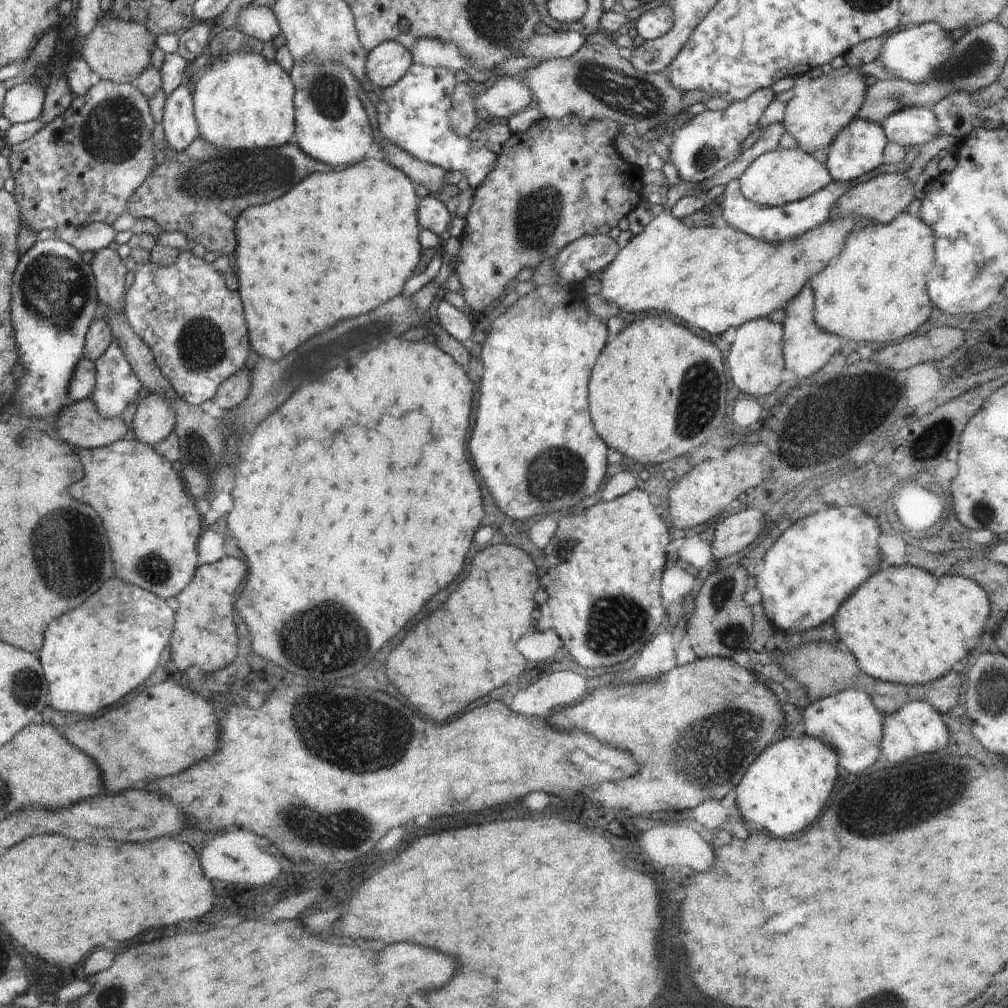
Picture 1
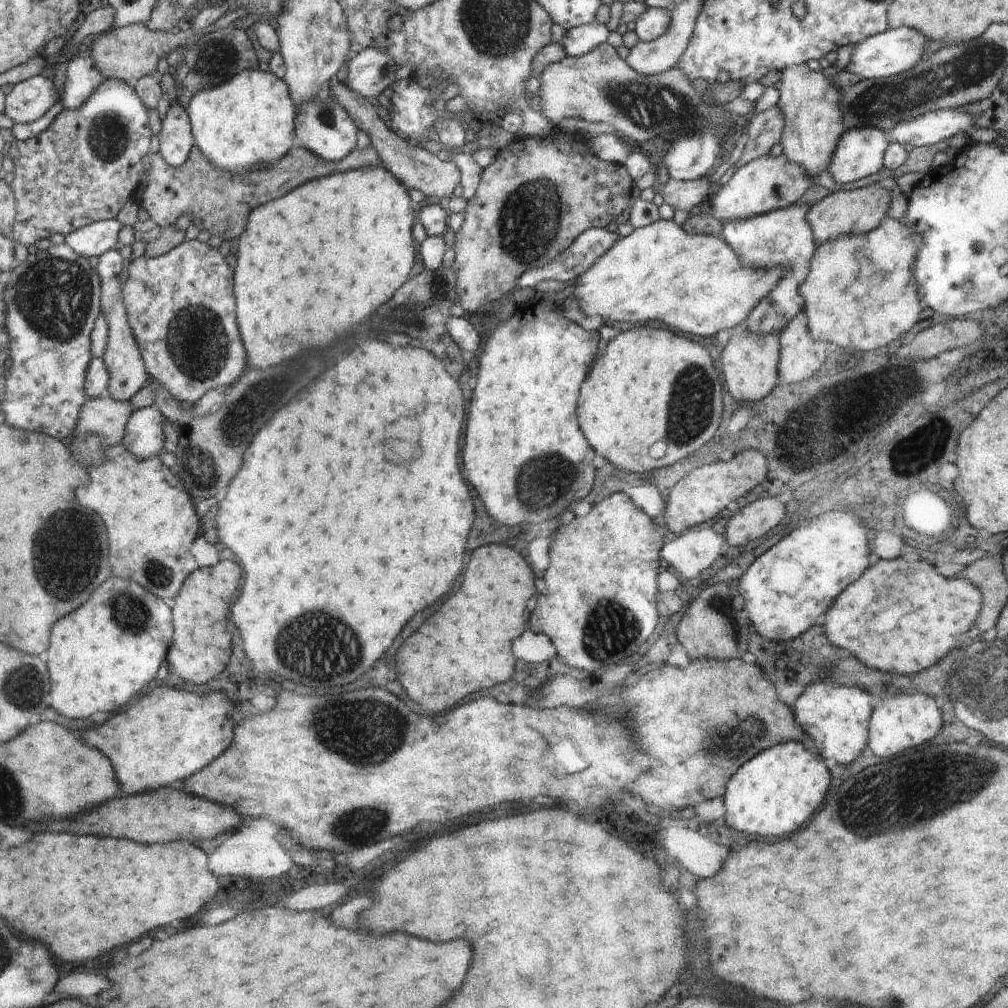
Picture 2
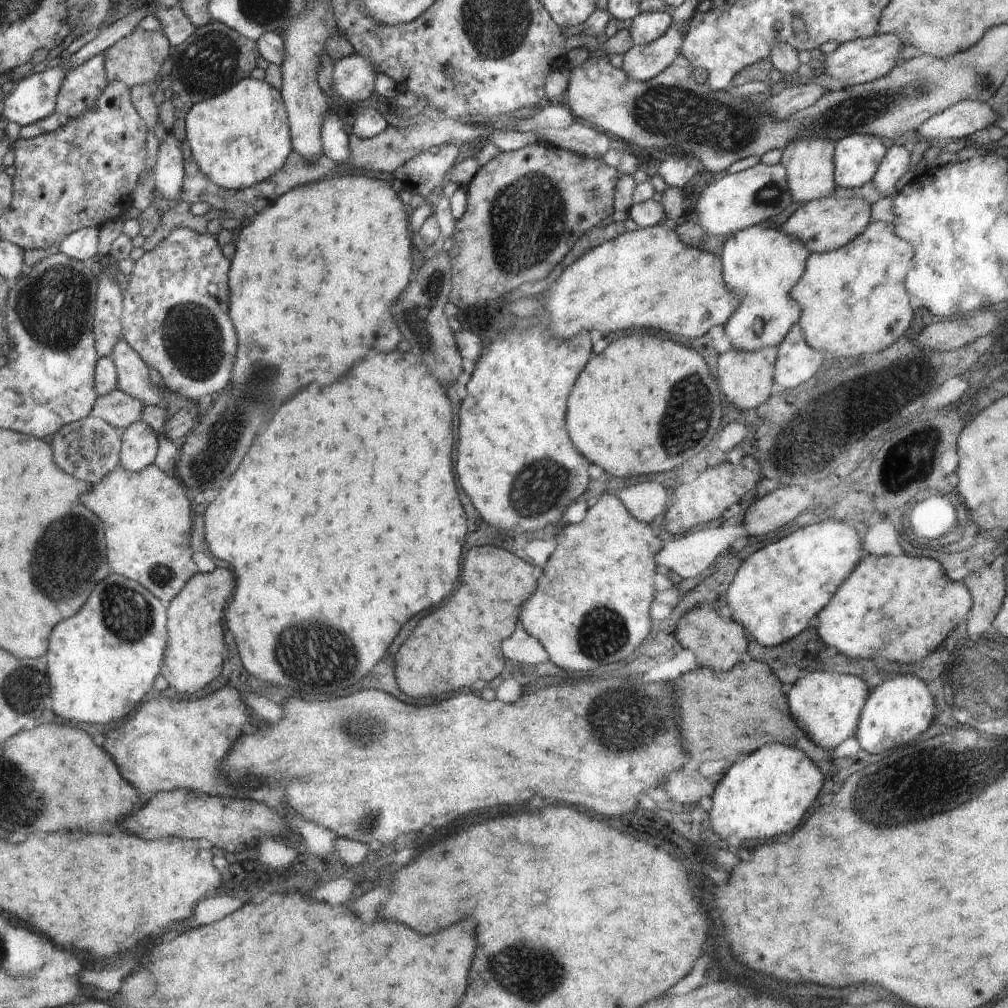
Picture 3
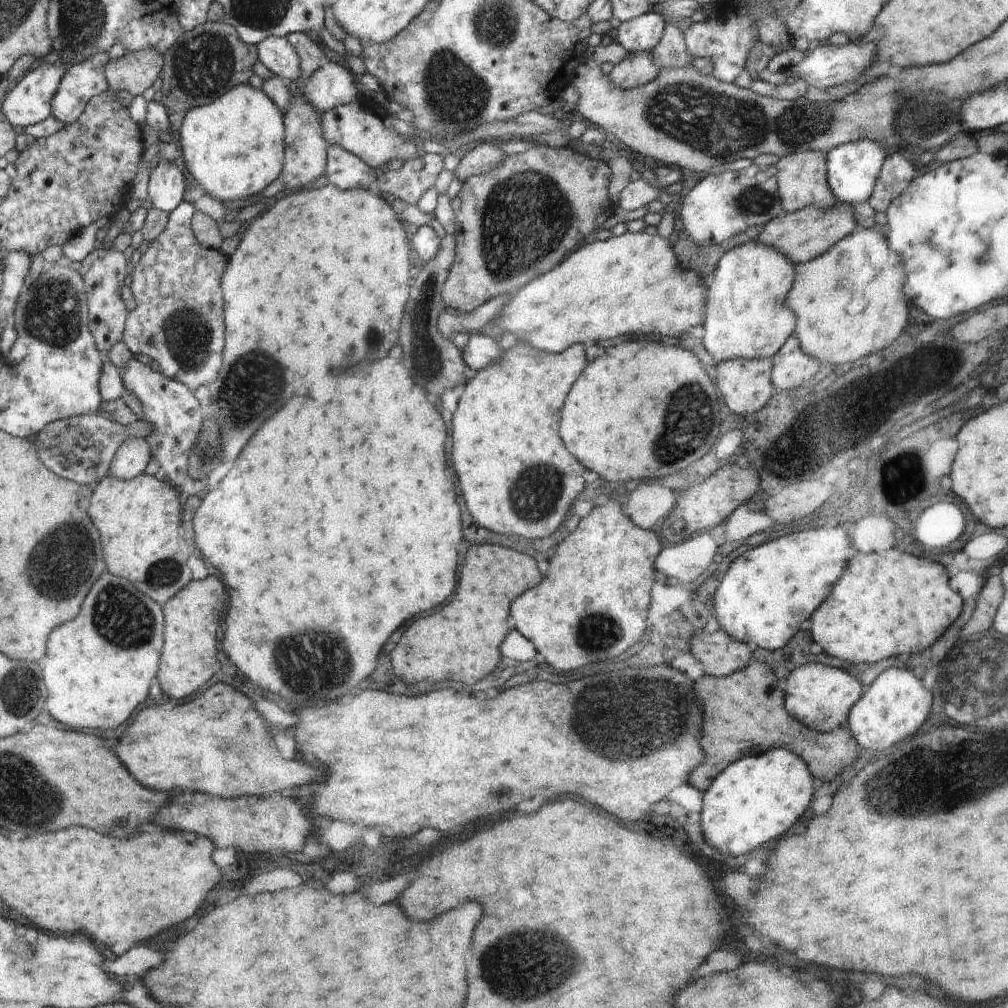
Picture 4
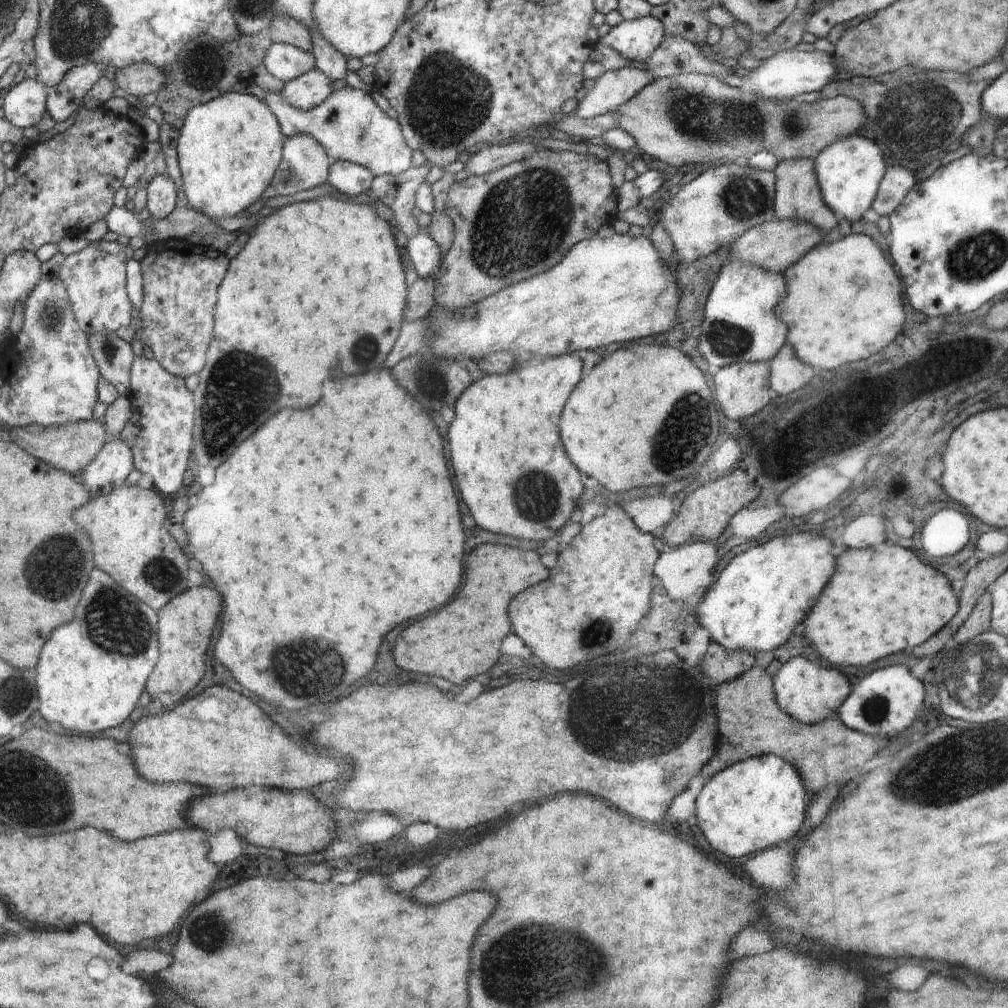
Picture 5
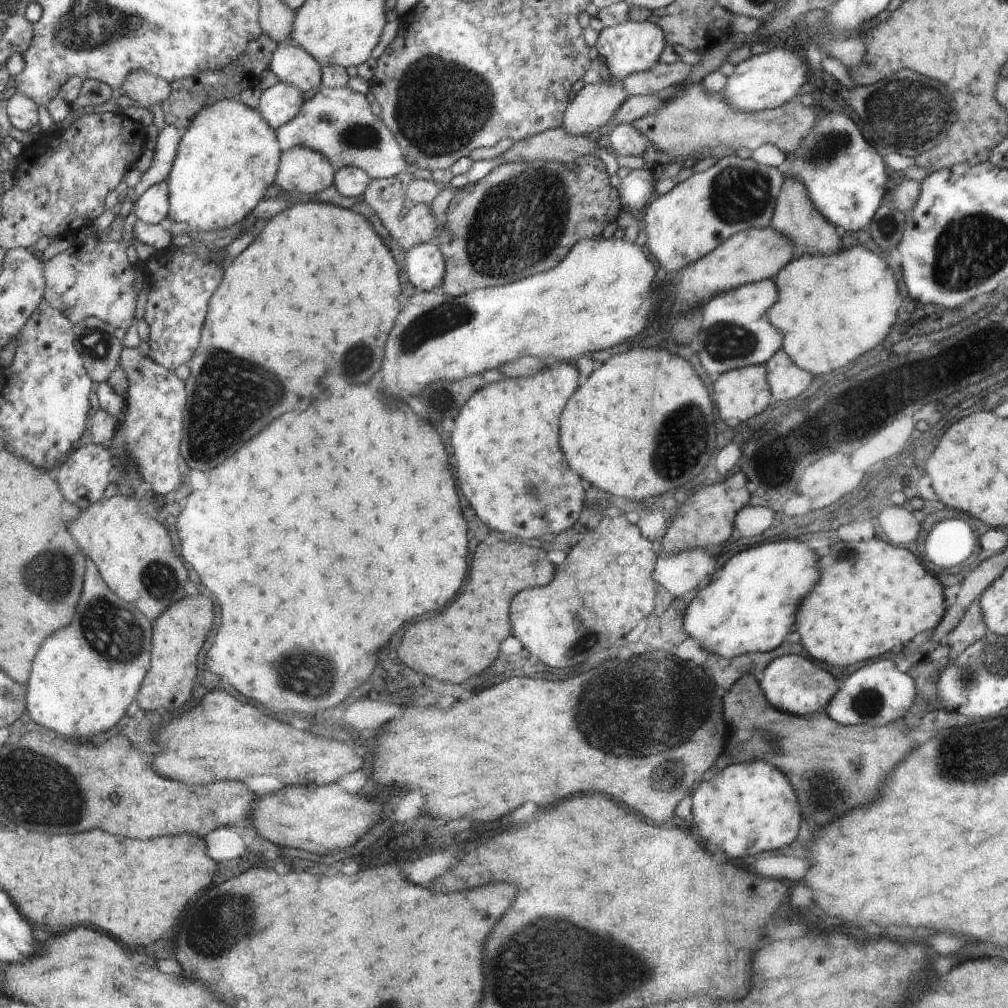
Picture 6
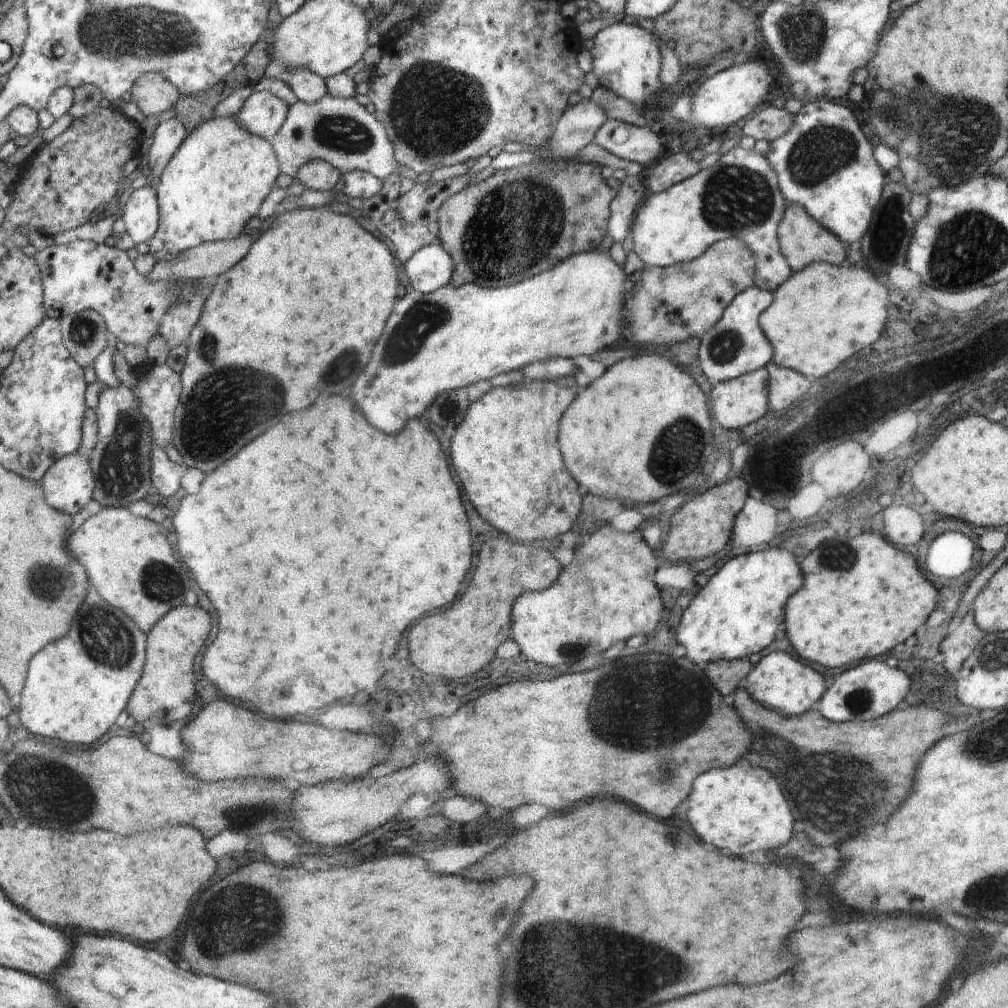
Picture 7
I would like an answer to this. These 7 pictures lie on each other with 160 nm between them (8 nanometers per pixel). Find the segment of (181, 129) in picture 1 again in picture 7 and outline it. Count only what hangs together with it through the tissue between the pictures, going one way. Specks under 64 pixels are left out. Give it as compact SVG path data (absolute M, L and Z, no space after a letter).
M145 185L134 190L124 206L122 218L130 238L136 245L154 237L161 221L156 188Z

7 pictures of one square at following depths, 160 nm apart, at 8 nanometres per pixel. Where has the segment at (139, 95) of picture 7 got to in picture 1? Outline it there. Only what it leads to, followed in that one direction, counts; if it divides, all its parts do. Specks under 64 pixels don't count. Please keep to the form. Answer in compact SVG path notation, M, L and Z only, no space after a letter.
M103 13L96 26L87 34L80 49L81 56L101 79L117 83L132 83L150 62L150 52L154 48L154 36L140 23L113 19Z

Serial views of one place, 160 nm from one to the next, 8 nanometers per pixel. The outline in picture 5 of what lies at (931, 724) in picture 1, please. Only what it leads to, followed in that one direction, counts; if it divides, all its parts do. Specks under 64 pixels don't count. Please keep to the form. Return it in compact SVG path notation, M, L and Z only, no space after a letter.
M893 665L868 674L852 687L837 716L848 728L873 737L889 737L906 730L918 718L924 702L924 685L904 665Z

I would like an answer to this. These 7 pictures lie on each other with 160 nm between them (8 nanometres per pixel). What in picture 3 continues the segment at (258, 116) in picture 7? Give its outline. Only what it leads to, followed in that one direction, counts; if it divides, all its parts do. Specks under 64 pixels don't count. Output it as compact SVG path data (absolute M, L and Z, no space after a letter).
M358 53L336 60L333 70L336 96L348 104L370 98L377 73L373 62Z

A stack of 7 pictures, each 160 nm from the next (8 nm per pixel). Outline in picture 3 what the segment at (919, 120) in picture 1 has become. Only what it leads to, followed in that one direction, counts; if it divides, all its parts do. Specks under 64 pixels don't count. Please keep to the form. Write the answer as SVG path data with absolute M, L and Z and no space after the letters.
M961 100L942 112L932 115L917 130L918 136L927 141L966 139L976 130L994 125L997 114L989 102Z

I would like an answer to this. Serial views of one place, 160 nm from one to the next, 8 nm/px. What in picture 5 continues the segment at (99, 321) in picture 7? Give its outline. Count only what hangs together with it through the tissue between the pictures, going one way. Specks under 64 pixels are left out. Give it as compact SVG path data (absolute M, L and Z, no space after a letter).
M105 329L87 333L87 339L92 358L95 358L96 366L100 368L101 378L116 387L119 395L128 395L130 366L135 356L131 344Z

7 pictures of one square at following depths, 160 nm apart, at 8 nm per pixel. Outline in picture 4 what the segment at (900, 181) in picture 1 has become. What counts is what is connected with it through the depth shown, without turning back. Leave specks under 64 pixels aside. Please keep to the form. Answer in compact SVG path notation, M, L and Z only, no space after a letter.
M841 203L829 209L805 206L791 213L784 213L768 221L764 230L758 230L758 241L776 247L794 264L809 262L824 254L846 235L861 228L854 219L853 207L846 204L842 208L840 206Z

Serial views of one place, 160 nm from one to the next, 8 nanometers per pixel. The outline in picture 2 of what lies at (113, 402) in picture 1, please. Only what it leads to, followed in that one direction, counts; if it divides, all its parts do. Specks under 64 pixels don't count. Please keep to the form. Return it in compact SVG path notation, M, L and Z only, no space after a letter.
M117 248L107 250L99 256L98 266L100 278L103 278L103 311L107 318L107 326L110 328L110 336L107 340L106 352L103 361L107 366L109 381L106 395L114 400L130 400L140 388L144 388L149 374L142 364L142 352L139 350L138 340L131 329L123 302L123 283L120 281L120 272L124 268L124 258Z

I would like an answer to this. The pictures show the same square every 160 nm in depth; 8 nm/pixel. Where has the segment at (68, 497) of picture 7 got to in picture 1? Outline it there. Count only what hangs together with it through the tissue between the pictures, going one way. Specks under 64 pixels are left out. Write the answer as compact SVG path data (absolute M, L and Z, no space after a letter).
M150 393L139 403L130 424L130 435L140 443L158 445L177 425L176 406L168 397Z

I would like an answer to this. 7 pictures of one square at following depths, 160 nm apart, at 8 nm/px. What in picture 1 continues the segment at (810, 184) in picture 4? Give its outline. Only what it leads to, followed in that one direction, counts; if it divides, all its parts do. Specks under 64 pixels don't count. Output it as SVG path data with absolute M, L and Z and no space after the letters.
M852 64L832 69L816 79L807 74L794 78L793 97L787 102L782 124L785 132L796 138L800 149L811 154L828 147L835 134L857 116L867 93L865 75L860 66Z

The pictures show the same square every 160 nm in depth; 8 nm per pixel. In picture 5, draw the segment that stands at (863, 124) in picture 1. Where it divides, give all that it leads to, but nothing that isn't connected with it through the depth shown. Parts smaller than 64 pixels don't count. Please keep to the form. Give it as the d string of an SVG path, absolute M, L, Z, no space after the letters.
M863 135L846 136L820 148L813 162L820 194L828 210L841 214L844 220L860 220L871 208L887 168L878 146Z

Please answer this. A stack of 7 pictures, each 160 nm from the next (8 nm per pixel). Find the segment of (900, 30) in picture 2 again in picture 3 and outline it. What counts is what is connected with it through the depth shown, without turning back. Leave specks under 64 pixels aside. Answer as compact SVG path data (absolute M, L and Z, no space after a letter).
M876 34L840 43L836 51L825 55L825 74L840 80L843 88L878 80L878 78L886 76L898 64L901 48L902 42L895 34Z

